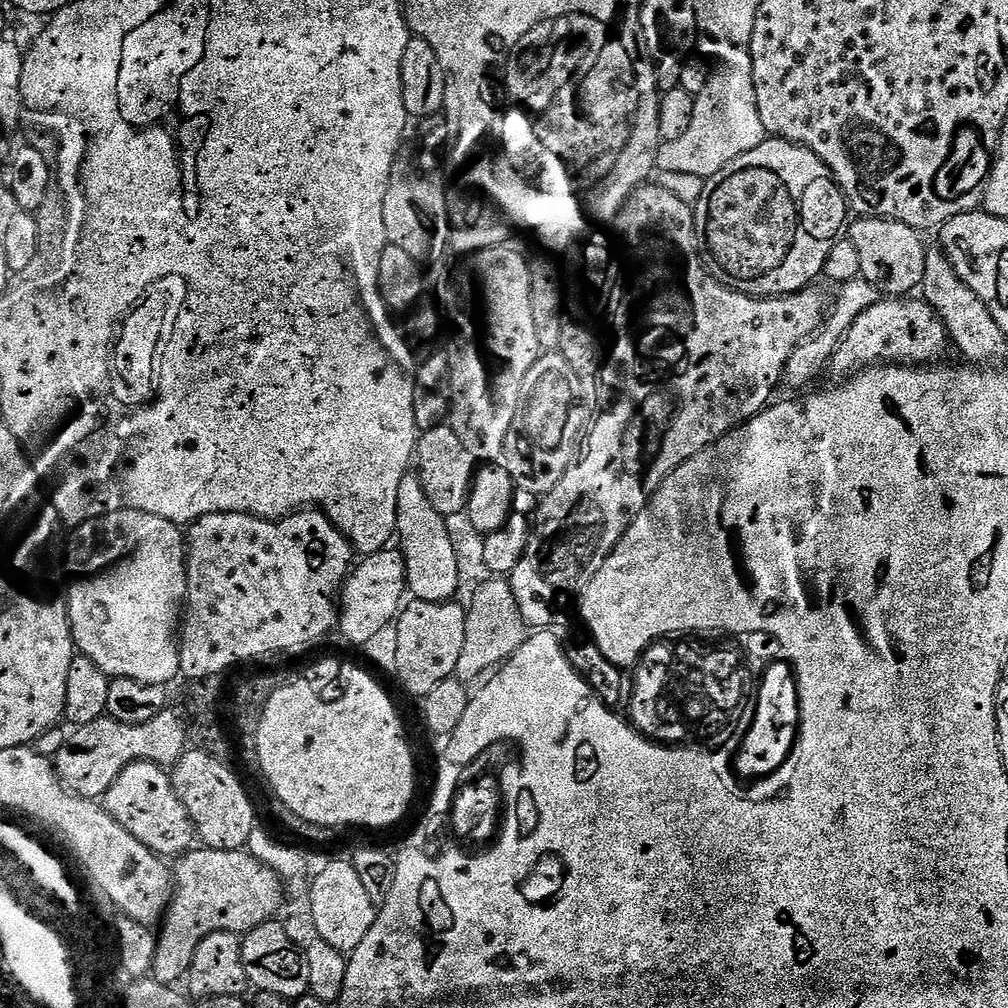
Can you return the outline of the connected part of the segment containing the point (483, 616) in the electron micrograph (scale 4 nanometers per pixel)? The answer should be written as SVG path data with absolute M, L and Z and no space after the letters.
M488 578L484 585L472 596L472 605L467 605L468 613L466 642L462 648L462 658L458 658L455 675L465 682L479 681L480 672L491 673L519 650L530 635L530 628L524 622L524 615L512 592L512 585L504 578Z

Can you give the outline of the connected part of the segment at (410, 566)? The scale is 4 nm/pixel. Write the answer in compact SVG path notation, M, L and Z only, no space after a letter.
M409 474L402 478L398 512L398 548L404 553L404 565L408 570L408 592L422 602L442 604L451 601L460 588L460 556L448 529L449 521L430 504L419 475Z

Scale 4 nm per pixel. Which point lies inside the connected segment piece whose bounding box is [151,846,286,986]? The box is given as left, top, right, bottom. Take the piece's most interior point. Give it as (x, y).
(214, 890)

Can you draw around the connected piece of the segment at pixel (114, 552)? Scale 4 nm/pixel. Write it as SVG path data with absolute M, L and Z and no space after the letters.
M118 510L96 520L87 520L75 529L76 536L76 581L67 589L68 613L72 623L72 642L79 655L93 660L109 678L130 678L143 684L171 685L172 679L180 676L180 645L178 633L182 628L182 613L188 599L188 561L186 559L186 536L181 525L166 518L158 518L158 514L146 514L142 510Z

